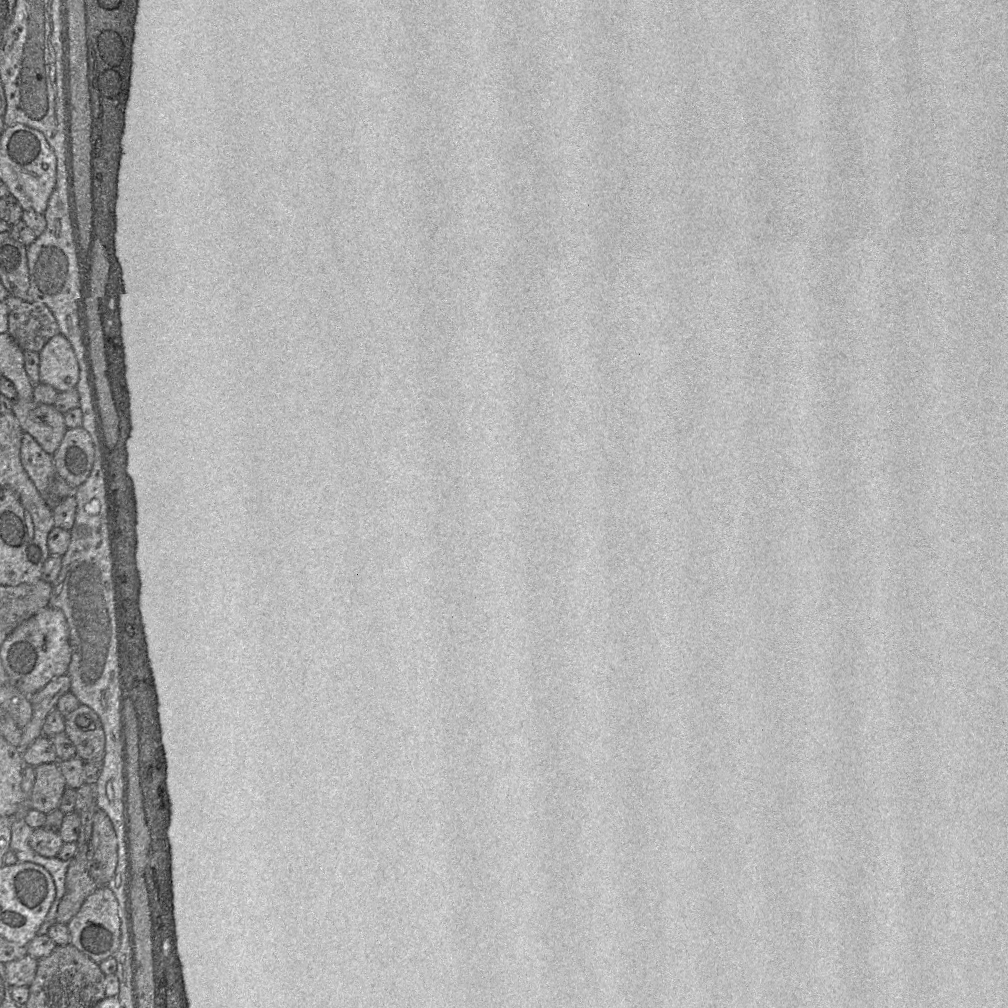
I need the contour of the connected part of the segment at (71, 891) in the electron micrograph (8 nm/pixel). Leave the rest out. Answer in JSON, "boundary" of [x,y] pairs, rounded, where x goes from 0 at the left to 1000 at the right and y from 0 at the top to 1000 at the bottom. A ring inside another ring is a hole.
{"boundary":[[[80,816],[79,825],[76,834],[76,844],[73,850],[68,854],[68,859],[65,866],[64,873],[64,887],[63,888],[58,903],[56,906],[56,915],[61,917],[66,917],[71,910],[78,904],[84,892],[92,886],[97,880],[104,880],[97,878],[89,869],[87,864],[87,833],[90,829],[91,818],[86,816]]]}

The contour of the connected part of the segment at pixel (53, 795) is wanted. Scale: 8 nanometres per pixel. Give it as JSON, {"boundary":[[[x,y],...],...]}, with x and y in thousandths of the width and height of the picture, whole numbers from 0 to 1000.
{"boundary":[[[58,756],[35,761],[35,775],[28,792],[28,801],[44,808],[59,803],[66,779]]]}

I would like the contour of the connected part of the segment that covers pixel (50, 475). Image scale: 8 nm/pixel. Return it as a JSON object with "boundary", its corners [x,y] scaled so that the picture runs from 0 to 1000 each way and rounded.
{"boundary":[[[24,429],[20,453],[25,467],[40,490],[48,494],[50,479],[57,473],[53,451],[45,448],[29,430]]]}

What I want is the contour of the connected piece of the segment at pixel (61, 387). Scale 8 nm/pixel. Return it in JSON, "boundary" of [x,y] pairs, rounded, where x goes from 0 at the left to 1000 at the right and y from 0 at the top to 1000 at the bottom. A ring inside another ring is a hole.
{"boundary":[[[60,330],[52,334],[39,350],[40,378],[58,389],[75,387],[78,378],[78,362],[69,339]]]}

